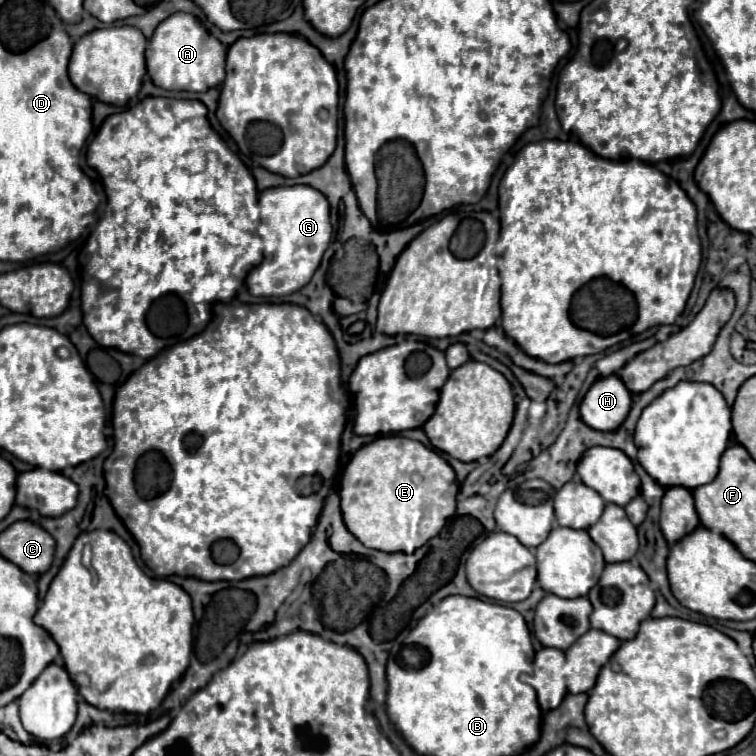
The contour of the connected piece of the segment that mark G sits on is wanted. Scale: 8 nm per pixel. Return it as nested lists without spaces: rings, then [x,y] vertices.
[[[277,186],[259,196],[261,224],[257,234],[265,238],[269,256],[247,276],[247,288],[253,296],[285,296],[303,288],[317,270],[323,250],[329,246],[333,226],[329,220],[327,198],[311,186]]]

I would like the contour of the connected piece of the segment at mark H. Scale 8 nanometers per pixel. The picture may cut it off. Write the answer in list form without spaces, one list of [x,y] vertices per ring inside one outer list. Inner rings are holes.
[[[615,374],[599,378],[585,394],[579,412],[583,422],[595,430],[615,430],[631,408],[631,392]]]

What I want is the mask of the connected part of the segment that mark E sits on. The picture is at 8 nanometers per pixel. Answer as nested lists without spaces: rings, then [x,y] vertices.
[[[379,436],[361,446],[341,476],[341,512],[347,530],[367,548],[413,554],[455,514],[459,482],[455,470],[417,440]]]

